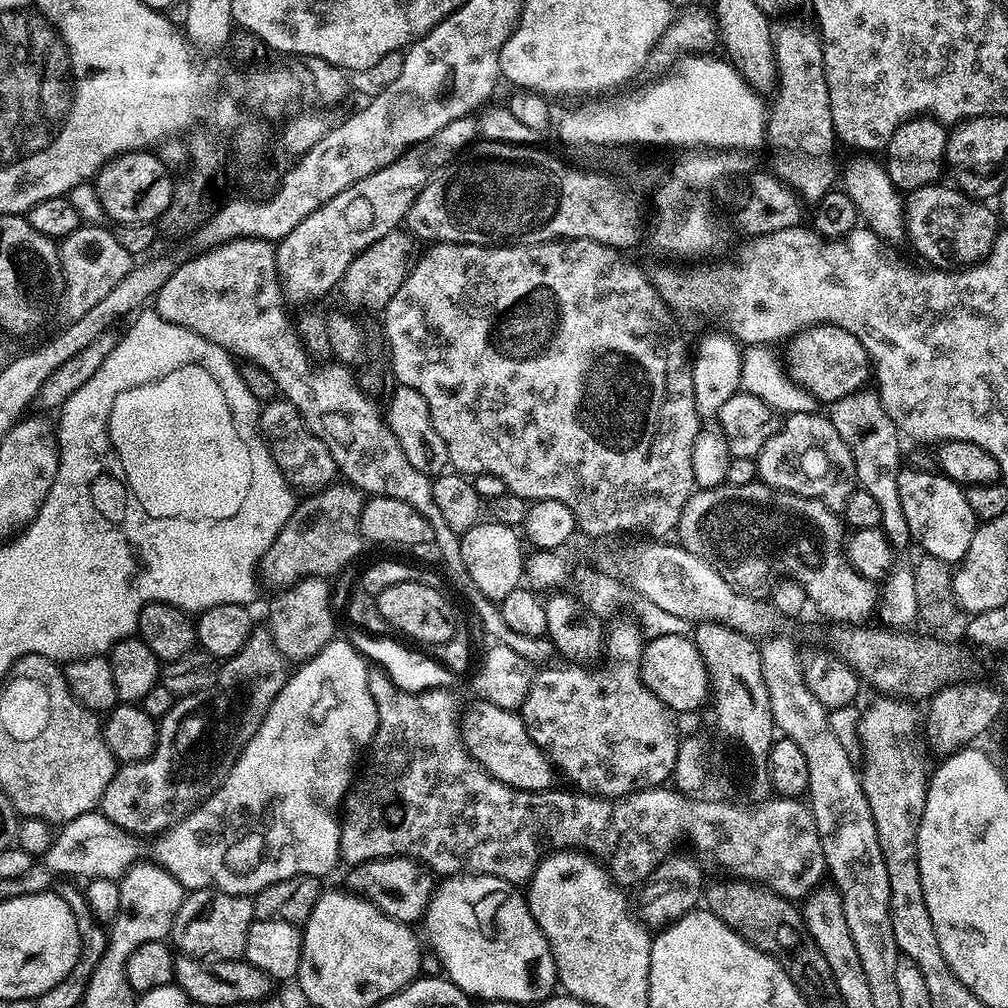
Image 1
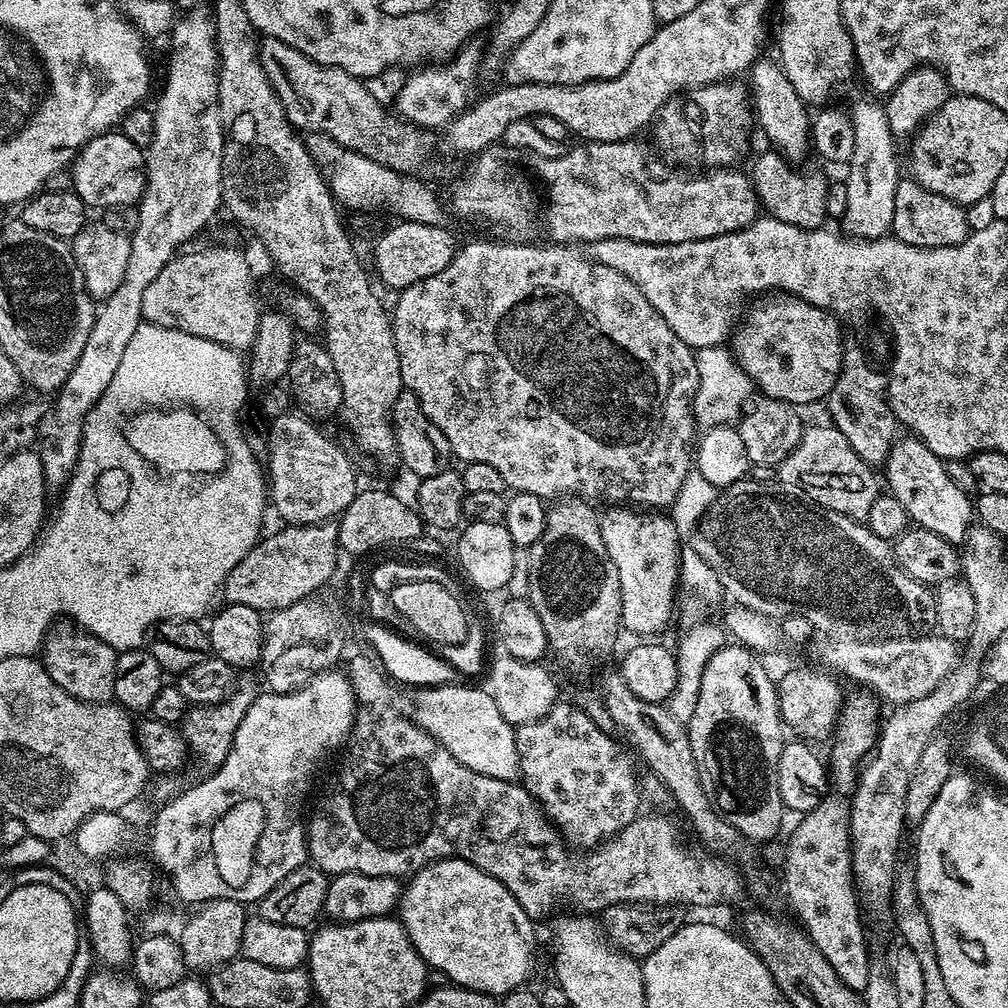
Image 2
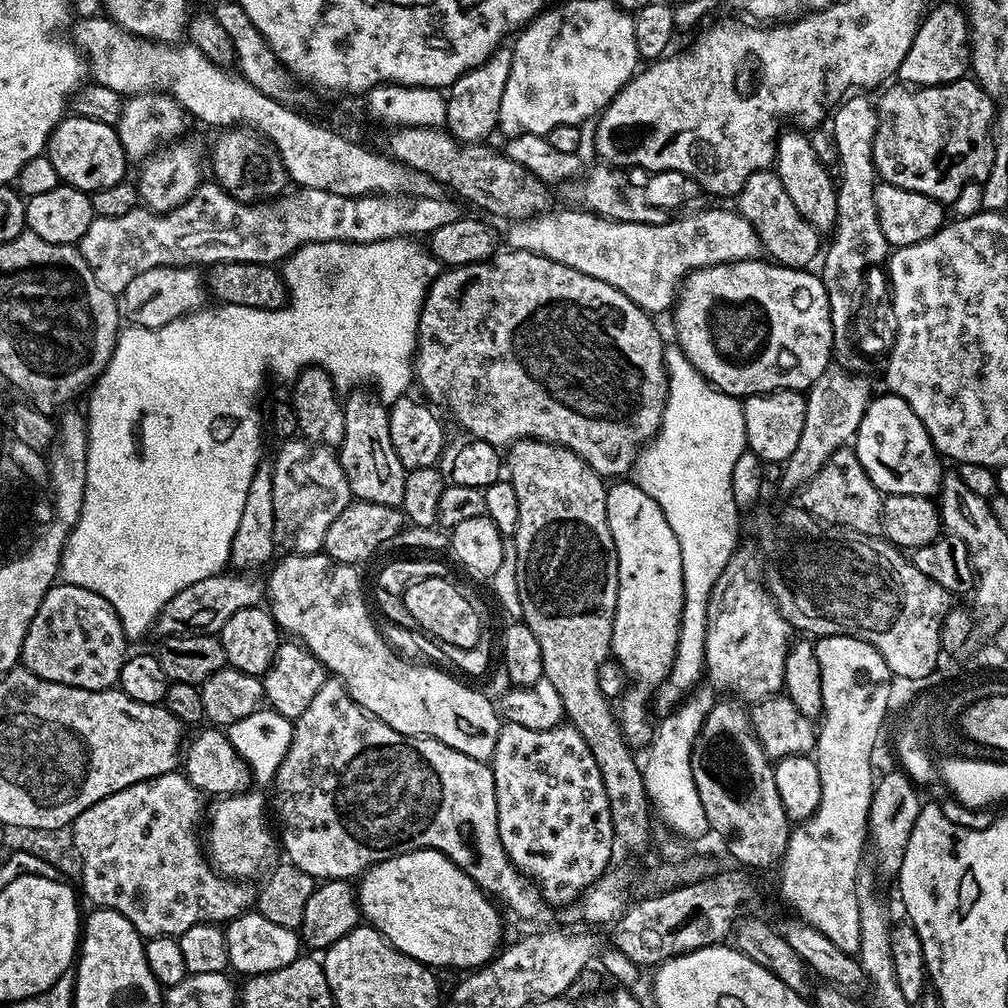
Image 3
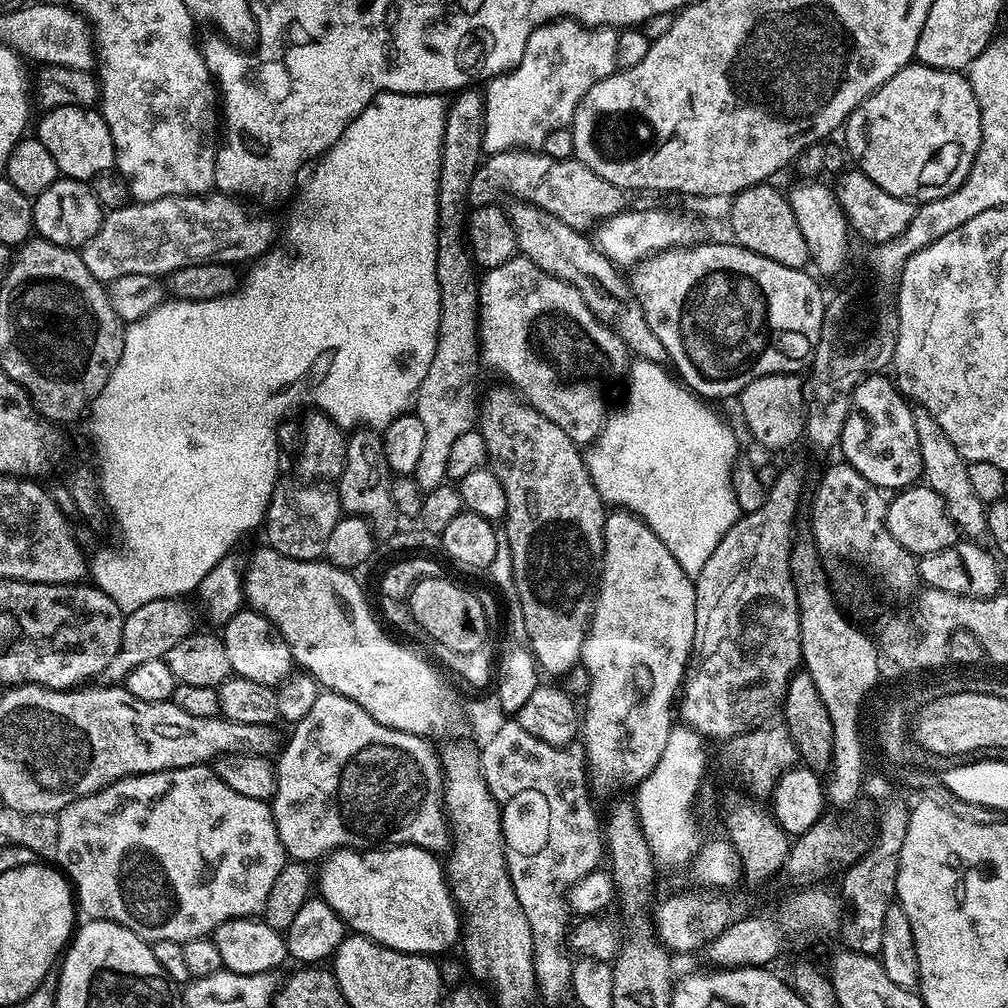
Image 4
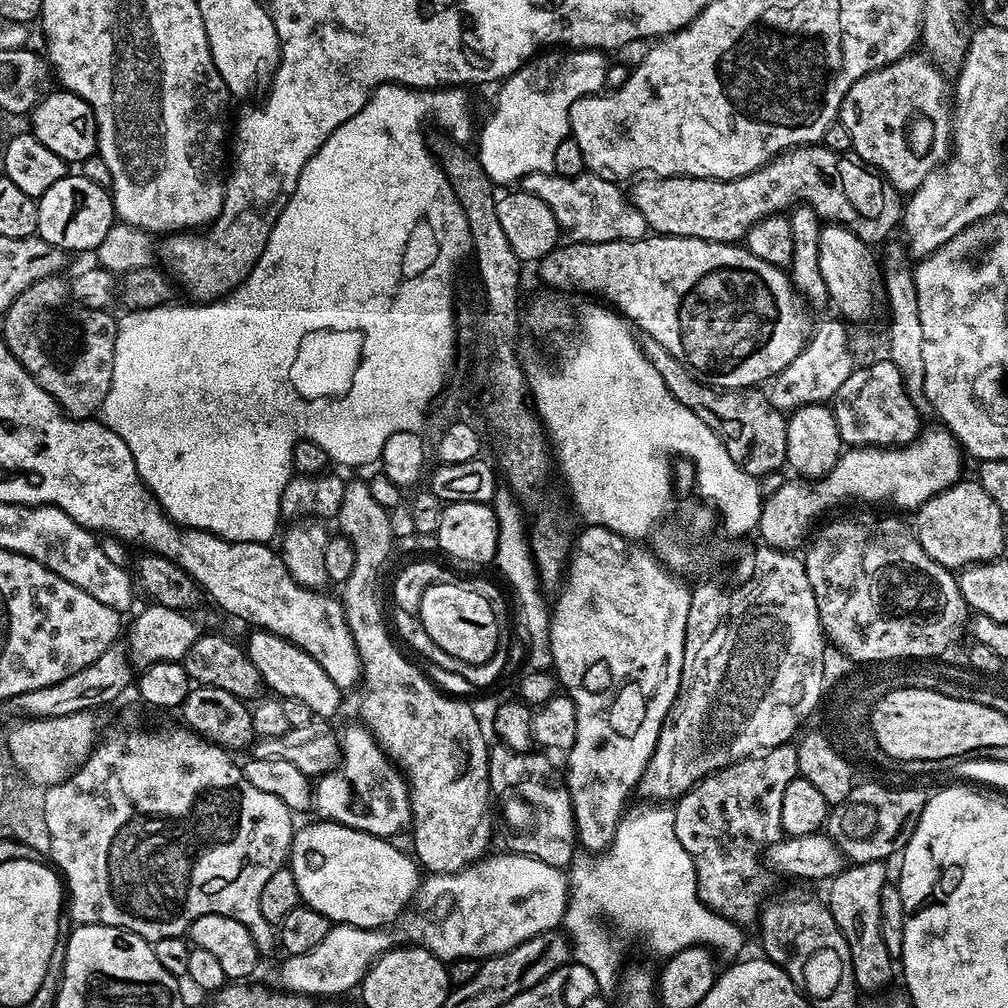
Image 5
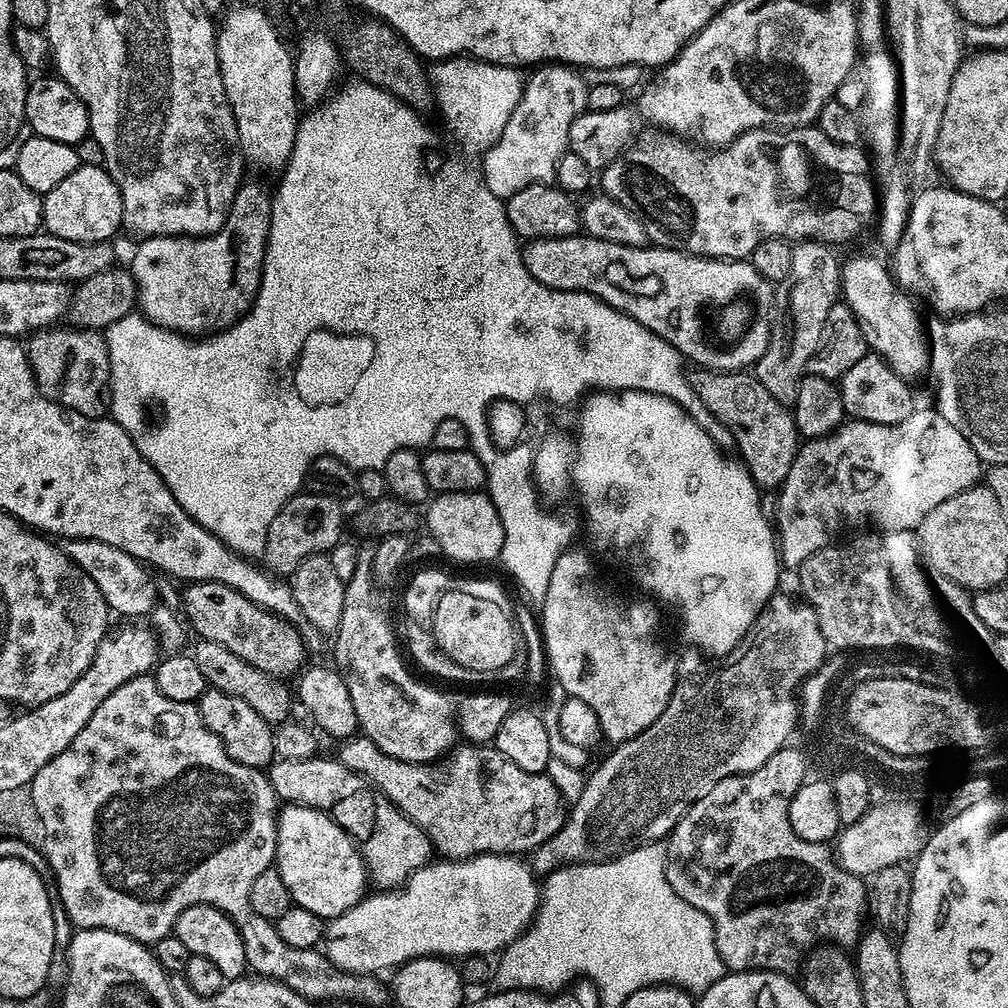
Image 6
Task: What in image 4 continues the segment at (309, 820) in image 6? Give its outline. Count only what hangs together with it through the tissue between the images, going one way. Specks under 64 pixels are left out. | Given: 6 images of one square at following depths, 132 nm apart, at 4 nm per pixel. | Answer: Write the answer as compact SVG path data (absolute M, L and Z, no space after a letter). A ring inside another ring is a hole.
M397 844L395 846L380 847L373 846L367 850L358 848L338 848L334 852L328 853L323 857L322 863L319 865L320 876L318 872L318 892L319 895L333 908L337 914L344 920L345 925L353 933L367 936L369 940L374 941L375 944L381 944L387 948L393 948L399 952L413 952L416 956L431 957L432 952L440 952L439 954L447 953L452 950L462 936L462 917L457 909L455 900L452 899L452 889L448 887L445 869L442 867L433 853L427 852L424 848L416 848L413 844Z

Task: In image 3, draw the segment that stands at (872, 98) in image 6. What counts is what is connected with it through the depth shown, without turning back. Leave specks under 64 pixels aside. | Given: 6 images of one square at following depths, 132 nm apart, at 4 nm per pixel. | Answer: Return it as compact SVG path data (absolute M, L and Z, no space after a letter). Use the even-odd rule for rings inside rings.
M972 78L939 84L934 88L899 87L889 92L881 91L880 100L875 101L874 166L877 177L885 184L893 184L902 190L914 190L941 202L958 199L960 191L971 180L987 180L996 157L993 97Z

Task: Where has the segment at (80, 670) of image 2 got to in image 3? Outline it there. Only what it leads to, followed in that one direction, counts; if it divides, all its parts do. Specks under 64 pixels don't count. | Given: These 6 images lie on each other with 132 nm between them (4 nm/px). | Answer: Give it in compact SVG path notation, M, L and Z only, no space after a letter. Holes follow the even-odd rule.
M57 582L46 594L46 598L42 598L42 606L38 606L38 614L34 614L26 630L20 658L23 667L46 682L58 682L62 686L82 690L106 690L117 687L120 671L130 652L128 647L130 641L116 619L115 610L101 596L82 586Z

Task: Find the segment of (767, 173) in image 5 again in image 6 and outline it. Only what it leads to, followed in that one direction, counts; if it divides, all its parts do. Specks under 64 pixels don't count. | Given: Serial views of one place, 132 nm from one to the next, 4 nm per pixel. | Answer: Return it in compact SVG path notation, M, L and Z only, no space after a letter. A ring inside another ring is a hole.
M816 126L751 128L729 144L717 147L715 150L705 150L688 142L676 143L680 144L671 144L668 140L648 140L641 148L629 147L610 161L598 176L599 191L614 202L618 202L618 206L630 210L630 214L634 214L634 218L642 222L642 230L646 230L649 241L658 248L673 248L679 252L688 252L692 256L710 256L718 260L743 260L751 257L754 246L758 246L758 242L775 236L789 242L819 240L822 244L837 246L836 244L842 243L843 240L858 235L863 230L864 223L871 216L873 219L878 208L878 188L877 185L876 188L872 185L872 172L868 169L868 160L859 152L859 147L834 142L826 138L826 134L822 134Z

